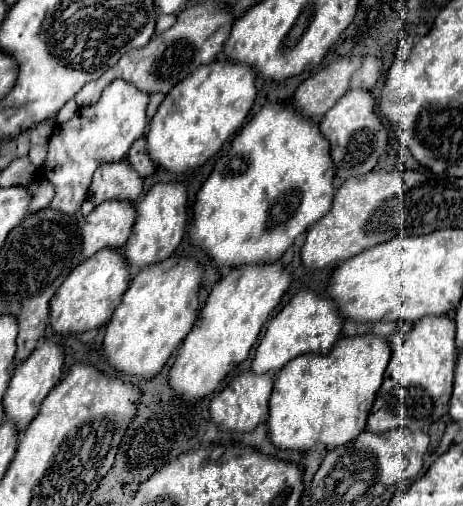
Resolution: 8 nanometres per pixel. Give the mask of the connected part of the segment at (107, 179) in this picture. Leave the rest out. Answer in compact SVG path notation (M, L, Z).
M126 160L102 164L94 174L88 194L96 206L106 200L128 200L136 204L142 194L142 178Z

